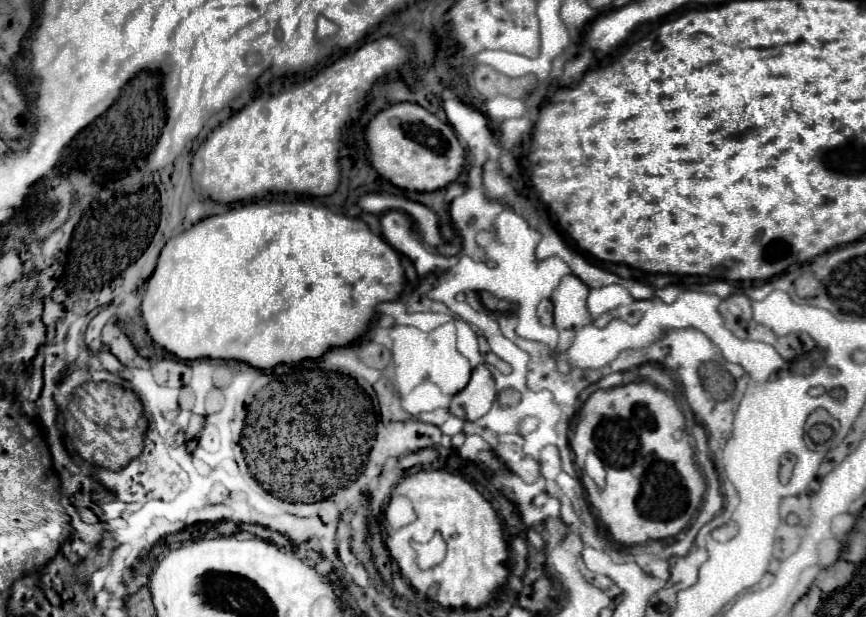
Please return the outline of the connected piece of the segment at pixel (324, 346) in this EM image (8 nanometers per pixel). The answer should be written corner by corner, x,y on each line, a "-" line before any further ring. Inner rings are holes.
303,201
267,203
267,205
249,203
249,205
229,209
223,215
201,219
191,229
183,231
181,235
171,237
165,243
157,259
157,267
147,281
145,297
141,303
141,317
145,321
145,329
151,341
157,347
177,355
179,359
199,359
199,357
237,359
257,369
273,369
279,363
299,363
303,359
317,359
331,347
349,345
353,339
363,335
367,323
371,321
375,313
375,305
381,301
397,301
403,291
403,285
405,285
405,273
401,267
399,253
395,249
391,251
385,239
381,235
371,233
363,221
357,221
345,215
337,215
323,205
313,205
313,203
303,203

